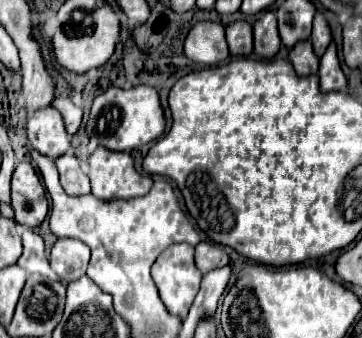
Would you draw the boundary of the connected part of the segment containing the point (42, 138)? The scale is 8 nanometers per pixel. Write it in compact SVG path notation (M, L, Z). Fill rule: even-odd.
M46 105L28 117L28 141L32 147L40 149L40 153L56 159L60 153L70 149L70 137L64 129L62 115L52 107Z

